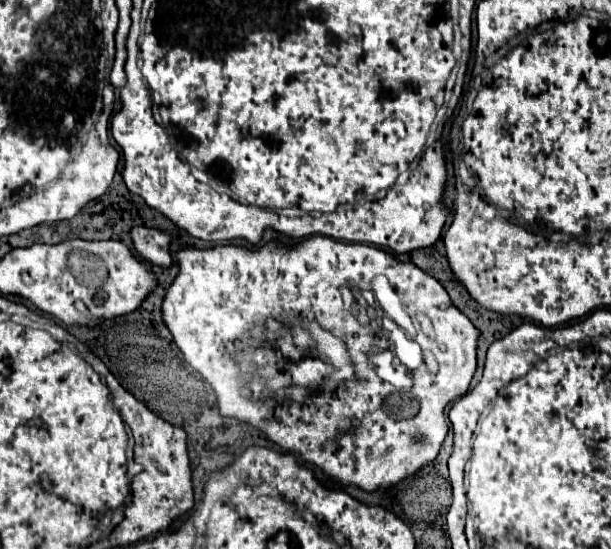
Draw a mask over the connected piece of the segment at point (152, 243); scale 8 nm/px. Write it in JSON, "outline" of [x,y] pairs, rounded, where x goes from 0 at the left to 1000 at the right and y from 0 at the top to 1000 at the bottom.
{"outline":[[[227,410],[227,413],[218,413],[214,432],[218,432],[218,446],[221,446],[224,461],[234,472],[241,472],[244,479],[264,483],[264,486],[280,486],[283,483],[283,468],[277,461],[283,432],[277,424]]]}

